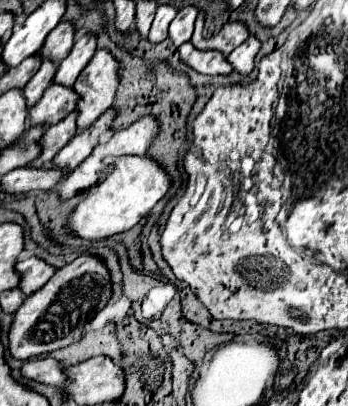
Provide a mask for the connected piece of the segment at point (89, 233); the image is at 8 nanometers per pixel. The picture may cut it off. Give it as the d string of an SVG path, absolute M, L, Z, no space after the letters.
M125 155L117 157L111 167L111 173L101 183L91 187L89 195L71 211L65 223L67 233L87 241L99 241L123 233L135 227L171 187L171 177L151 157Z

